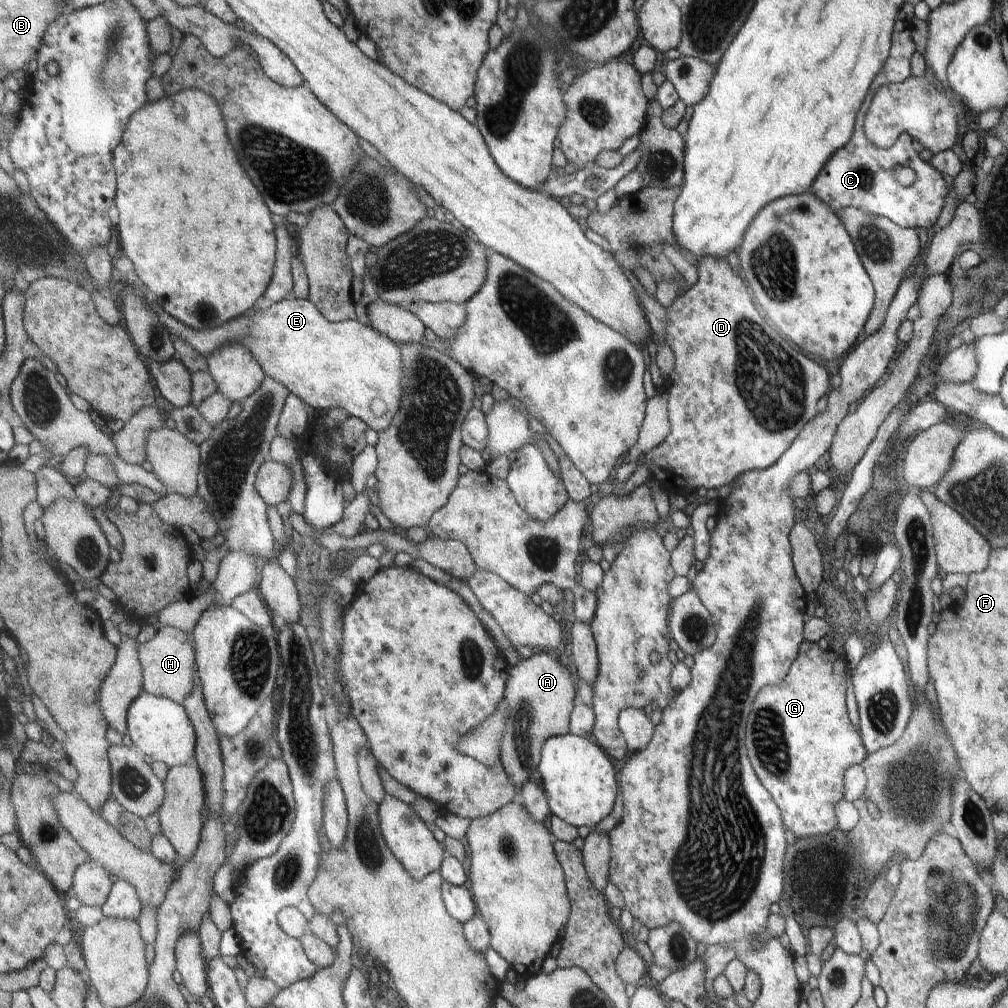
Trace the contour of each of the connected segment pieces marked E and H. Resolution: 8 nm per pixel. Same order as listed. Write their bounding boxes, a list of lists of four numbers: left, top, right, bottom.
[[145,294,404,432],[138,626,198,704]]

